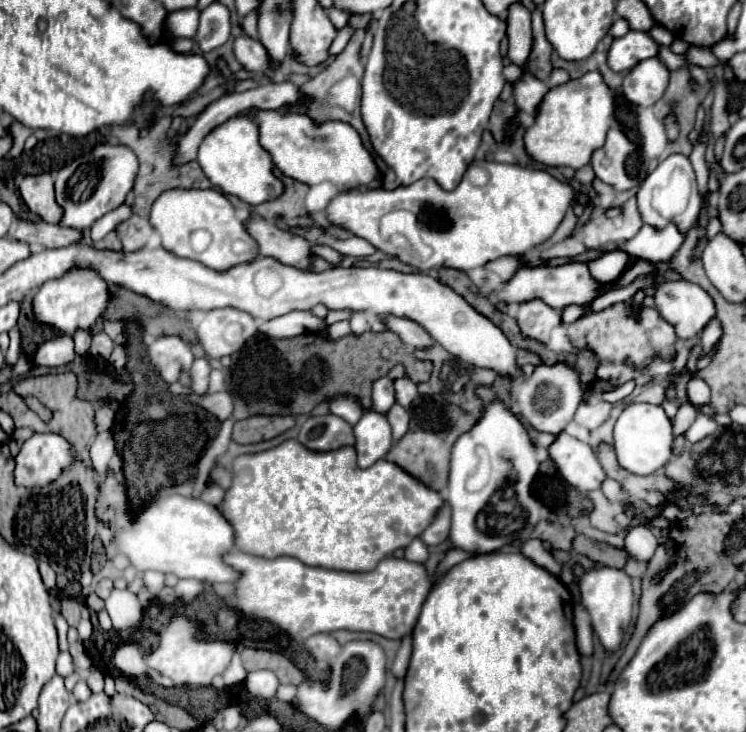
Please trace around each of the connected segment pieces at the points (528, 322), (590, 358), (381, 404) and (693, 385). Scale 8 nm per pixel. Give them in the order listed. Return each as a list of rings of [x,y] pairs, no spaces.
[[[528,300],[528,304],[520,304],[516,320],[524,336],[548,344],[552,328],[560,324],[560,312],[548,308],[542,300]]]
[[[582,350],[582,352],[578,352],[578,356],[576,356],[574,362],[576,362],[576,368],[582,374],[582,380],[584,382],[594,380],[594,372],[596,372],[596,366],[598,366],[598,360],[596,360],[594,352]]]
[[[384,376],[374,382],[372,388],[372,408],[380,414],[388,414],[388,408],[396,404],[396,390],[394,390],[394,380]]]
[[[698,376],[690,378],[690,382],[688,382],[688,400],[692,404],[706,404],[708,396],[710,396],[708,384],[704,384],[704,380],[700,380]]]

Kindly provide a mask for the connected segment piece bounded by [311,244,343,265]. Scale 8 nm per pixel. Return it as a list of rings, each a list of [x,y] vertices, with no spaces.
[[[312,244],[311,252],[313,255],[322,257],[333,265],[337,265],[343,258],[343,255],[326,245]]]

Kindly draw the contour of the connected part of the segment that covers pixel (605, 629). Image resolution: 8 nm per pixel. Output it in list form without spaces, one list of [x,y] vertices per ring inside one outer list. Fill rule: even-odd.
[[[598,568],[590,570],[580,580],[580,594],[582,594],[582,606],[588,610],[592,628],[606,650],[614,652],[622,636],[632,620],[632,578],[624,570],[612,570],[612,568]]]

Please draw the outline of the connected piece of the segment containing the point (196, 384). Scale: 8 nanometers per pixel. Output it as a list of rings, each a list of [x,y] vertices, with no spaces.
[[[196,358],[190,370],[192,376],[192,388],[196,394],[204,394],[208,388],[208,376],[212,372],[212,366],[208,362],[208,358]]]

